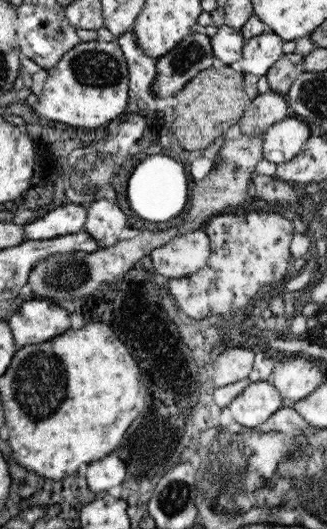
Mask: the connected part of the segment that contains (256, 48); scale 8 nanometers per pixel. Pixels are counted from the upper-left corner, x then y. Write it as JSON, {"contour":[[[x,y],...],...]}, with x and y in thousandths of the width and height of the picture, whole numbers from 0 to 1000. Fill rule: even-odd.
{"contour":[[[810,57],[798,64],[746,74],[737,110],[725,117],[725,129],[755,140],[810,144],[817,132],[853,113],[865,102],[869,76],[838,60]]]}

